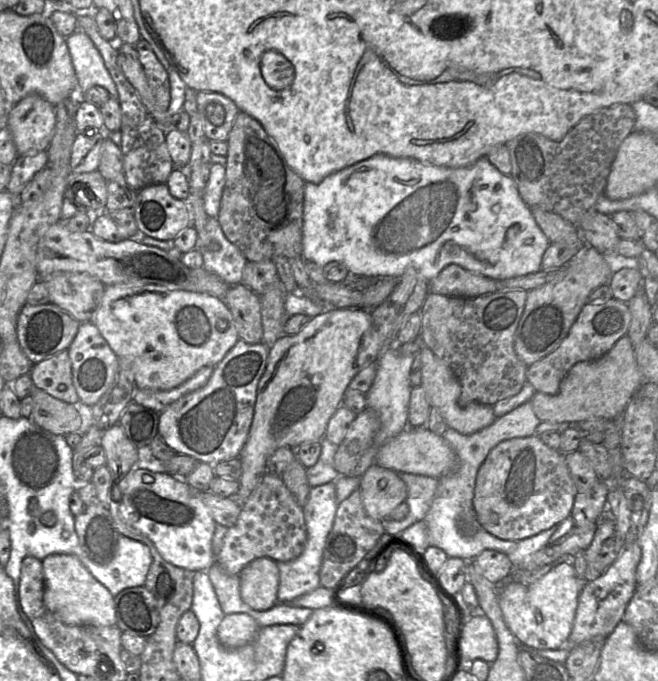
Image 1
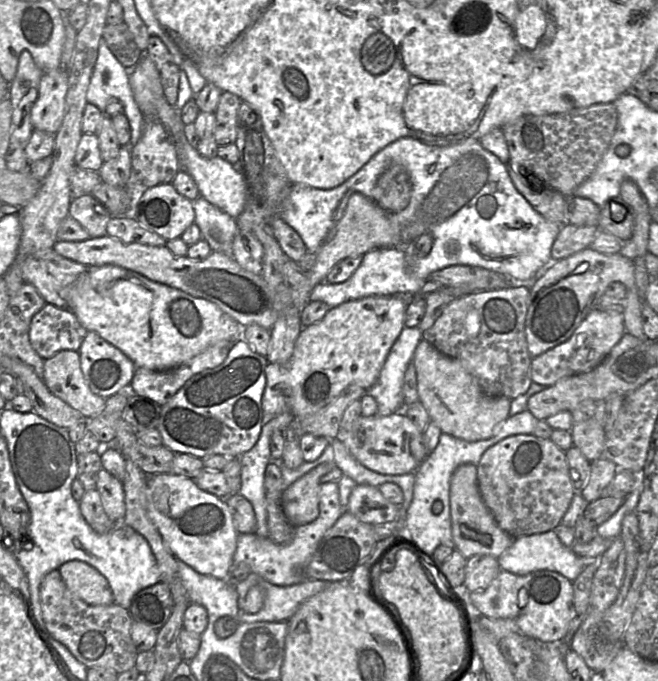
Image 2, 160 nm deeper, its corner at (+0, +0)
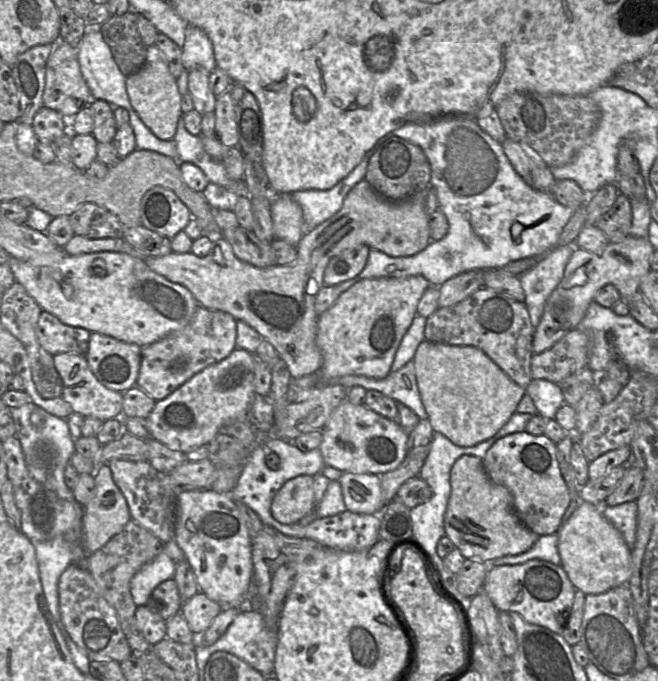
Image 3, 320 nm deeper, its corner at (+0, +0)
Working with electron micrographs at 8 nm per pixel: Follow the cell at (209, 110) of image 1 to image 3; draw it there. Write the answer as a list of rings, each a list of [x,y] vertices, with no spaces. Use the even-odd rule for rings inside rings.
[[[230,89],[217,97],[214,111],[216,136],[225,147],[238,147],[239,138]]]

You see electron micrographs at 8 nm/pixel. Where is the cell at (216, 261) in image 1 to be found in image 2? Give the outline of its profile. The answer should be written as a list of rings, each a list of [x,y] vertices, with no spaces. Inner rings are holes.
[[[201,196],[192,201],[192,207],[194,210],[194,223],[201,231],[201,239],[209,244],[212,251],[232,255],[233,240],[238,233],[236,219]],[[213,227],[220,230],[218,239],[213,238],[211,235]]]

